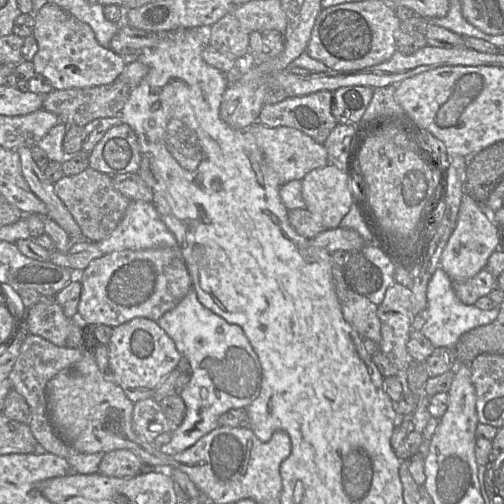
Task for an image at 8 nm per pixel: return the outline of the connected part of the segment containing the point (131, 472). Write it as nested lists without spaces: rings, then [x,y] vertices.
[[[129,449],[106,452],[99,465],[99,473],[108,477],[134,477],[140,473],[143,462]]]

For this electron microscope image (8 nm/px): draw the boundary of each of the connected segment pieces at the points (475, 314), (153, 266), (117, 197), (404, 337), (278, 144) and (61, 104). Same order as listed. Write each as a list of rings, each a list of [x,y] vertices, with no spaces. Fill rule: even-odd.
[[[439,267],[432,275],[427,286],[428,320],[421,329],[421,333],[437,347],[454,347],[460,336],[478,326],[493,322],[499,312],[498,306],[491,310],[482,310],[476,305],[465,305],[456,296],[452,288],[452,280]]]
[[[179,247],[113,251],[91,261],[76,278],[82,285],[77,318],[89,326],[103,324],[114,328],[137,317],[157,322],[192,289]]]
[[[90,167],[76,175],[64,175],[53,186],[57,196],[80,226],[83,238],[92,242],[107,238],[115,230],[131,202],[114,188],[112,176]]]
[[[395,282],[377,309],[381,323],[379,349],[400,372],[405,372],[413,359],[407,350],[410,333],[416,331],[412,328],[412,294],[411,288]]]
[[[258,121],[249,130],[281,185],[292,180],[302,180],[310,171],[329,164],[325,146],[298,129],[287,126],[270,128]]]
[[[123,80],[89,88],[70,88],[66,90],[53,90],[44,96],[42,109],[56,114],[62,123],[70,126],[84,127],[95,119],[119,117],[132,88]]]

